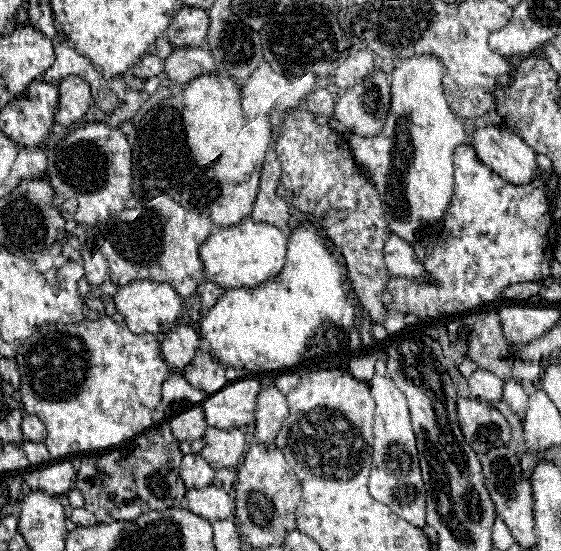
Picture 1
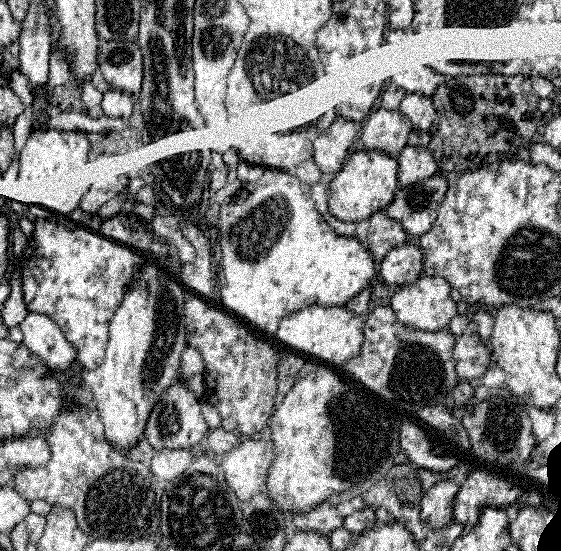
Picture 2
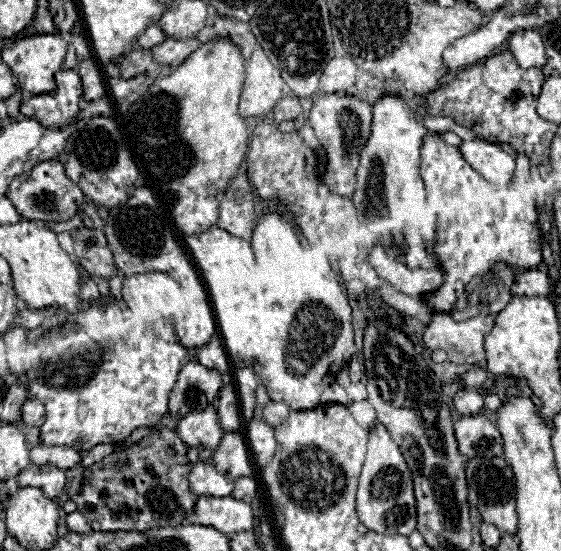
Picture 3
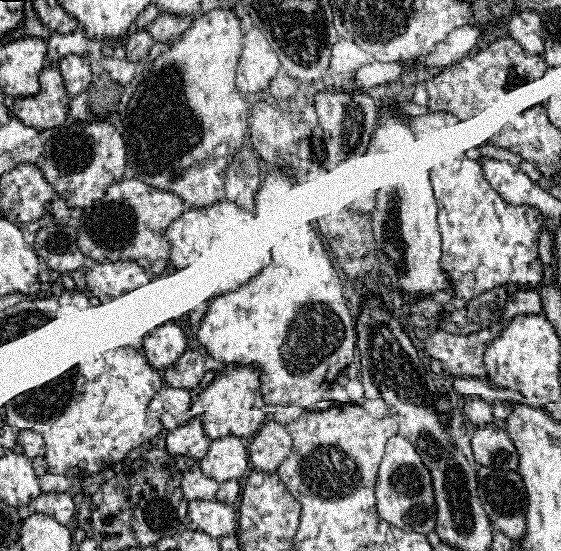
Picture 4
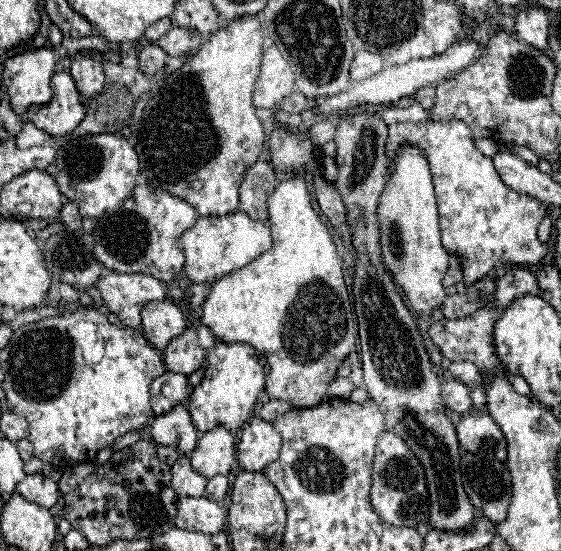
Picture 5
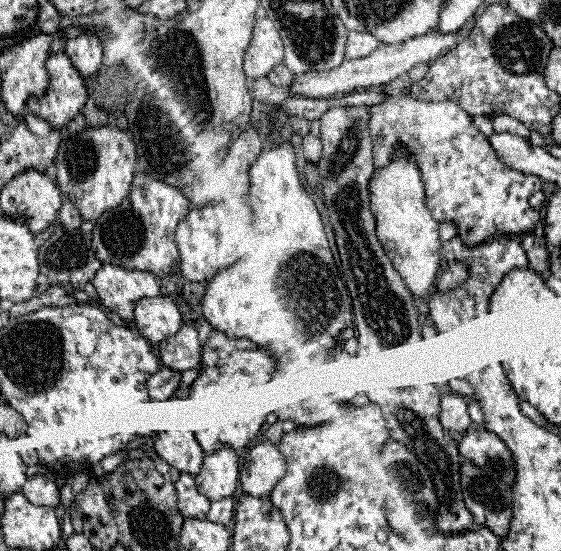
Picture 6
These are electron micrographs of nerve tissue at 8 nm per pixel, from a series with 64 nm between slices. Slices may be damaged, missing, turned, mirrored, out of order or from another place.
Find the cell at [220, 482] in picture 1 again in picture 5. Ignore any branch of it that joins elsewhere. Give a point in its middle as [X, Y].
[217, 487]

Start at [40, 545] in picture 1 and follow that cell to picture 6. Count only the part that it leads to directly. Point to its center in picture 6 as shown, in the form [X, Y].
[25, 526]

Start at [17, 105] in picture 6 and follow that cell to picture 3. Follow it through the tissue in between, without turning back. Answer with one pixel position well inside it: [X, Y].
[35, 59]

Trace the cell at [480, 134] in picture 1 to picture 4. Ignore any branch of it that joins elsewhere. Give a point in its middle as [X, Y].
[510, 182]

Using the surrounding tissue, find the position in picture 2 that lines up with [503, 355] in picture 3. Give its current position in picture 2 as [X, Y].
[76, 149]

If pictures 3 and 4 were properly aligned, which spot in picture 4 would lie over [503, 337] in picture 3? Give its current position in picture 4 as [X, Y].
[502, 352]

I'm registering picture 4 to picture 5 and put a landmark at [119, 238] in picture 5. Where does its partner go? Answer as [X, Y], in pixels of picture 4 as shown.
[105, 227]

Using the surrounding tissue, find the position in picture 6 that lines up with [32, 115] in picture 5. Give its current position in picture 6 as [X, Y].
[28, 102]

